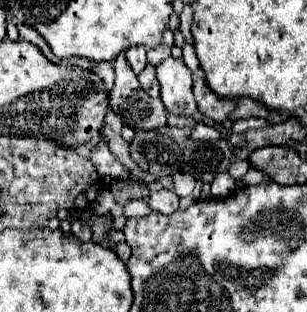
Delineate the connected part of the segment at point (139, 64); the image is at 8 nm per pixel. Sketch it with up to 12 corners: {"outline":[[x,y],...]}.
{"outline":[[146,47],[126,51],[132,71],[138,75],[146,67]]}

